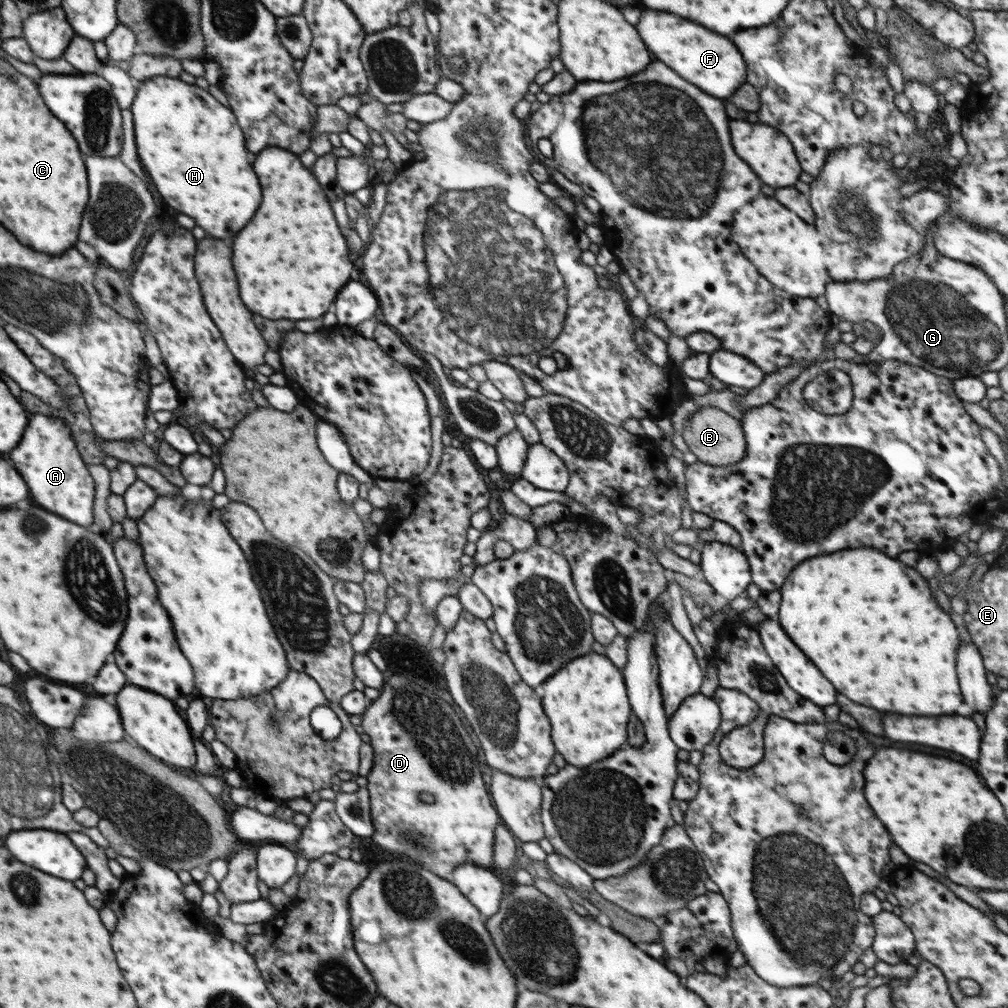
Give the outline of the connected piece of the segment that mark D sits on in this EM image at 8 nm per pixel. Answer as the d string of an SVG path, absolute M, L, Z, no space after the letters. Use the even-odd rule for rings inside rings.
M392 676L380 691L380 696L376 700L369 702L367 709L360 715L362 718L362 728L370 736L370 746L372 746L374 751L374 764L372 765L370 774L367 776L367 791L369 792L371 817L374 825L374 832L371 836L373 843L382 848L382 850L386 850L386 852L396 854L398 858L410 858L410 860L414 860L422 868L428 868L430 872L434 872L434 874L438 874L438 876L442 876L446 880L450 878L450 874L454 872L454 869L461 864L473 864L493 869L495 830L498 823L502 820L497 813L496 807L493 805L491 794L486 790L486 784L482 779L476 744L472 742L472 738L466 732L464 724L460 722L458 714L454 712L454 708L448 702L444 702L434 692L419 686L418 683L414 684L414 682L410 682L408 678L402 678L402 676Z

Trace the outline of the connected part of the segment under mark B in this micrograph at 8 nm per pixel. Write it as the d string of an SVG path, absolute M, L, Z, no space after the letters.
M700 408L685 422L682 436L690 451L703 464L715 467L736 464L746 454L747 442L741 421L719 408Z

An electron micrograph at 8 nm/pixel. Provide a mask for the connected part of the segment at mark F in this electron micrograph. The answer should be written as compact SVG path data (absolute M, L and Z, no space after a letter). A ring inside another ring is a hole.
M644 8L636 28L644 44L650 48L652 54L658 56L658 60L662 60L684 80L690 80L690 84L696 84L714 98L728 98L746 82L746 64L738 48L728 38L710 32L700 24L694 24L670 12L664 14Z

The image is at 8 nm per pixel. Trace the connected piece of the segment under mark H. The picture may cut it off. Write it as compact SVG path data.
M156 76L136 84L138 94L130 108L134 114L136 146L142 166L152 178L156 190L174 210L180 210L182 214L194 218L196 224L210 236L234 238L238 234L238 228L242 230L248 224L262 202L262 188L252 170L252 164L248 162L244 136L236 122L236 116L206 90L186 84L180 78L174 80L172 77Z

